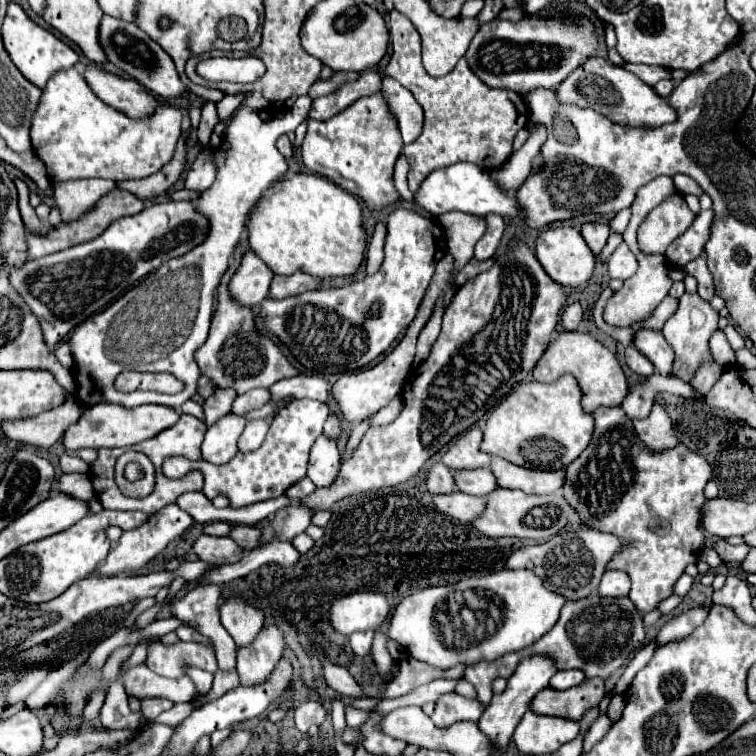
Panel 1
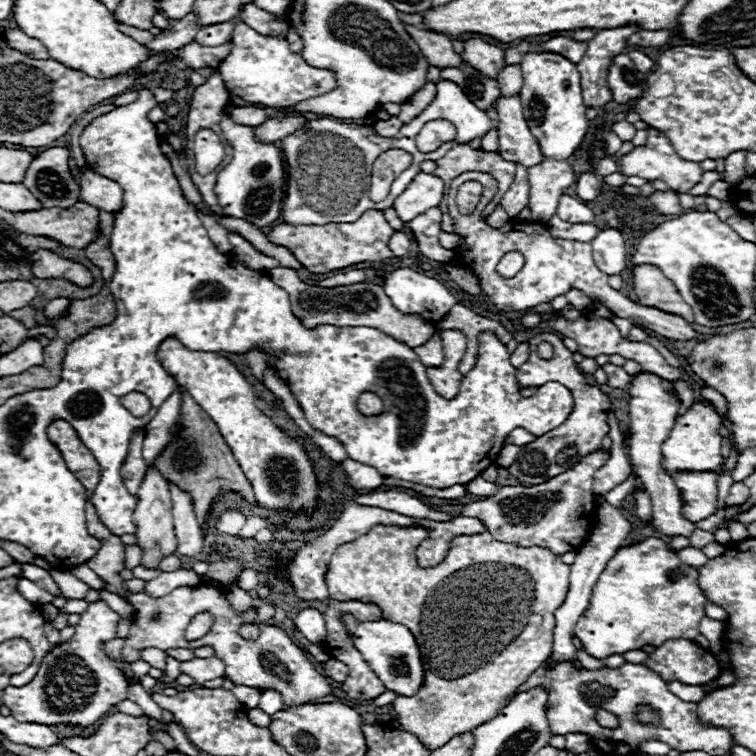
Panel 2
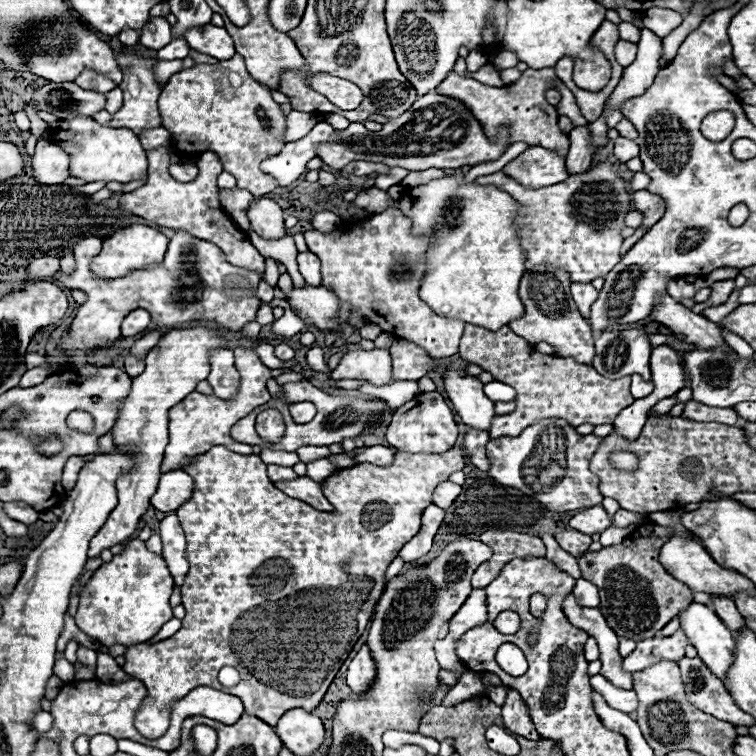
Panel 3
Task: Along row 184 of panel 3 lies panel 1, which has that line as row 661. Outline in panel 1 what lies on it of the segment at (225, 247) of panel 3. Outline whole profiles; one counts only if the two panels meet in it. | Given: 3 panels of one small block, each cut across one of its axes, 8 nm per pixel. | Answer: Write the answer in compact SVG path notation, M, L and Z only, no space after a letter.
M152 642L148 646L144 664L158 676L166 678L180 678L186 674L186 668L200 668L212 674L218 670L214 650L194 642L176 642L170 646Z

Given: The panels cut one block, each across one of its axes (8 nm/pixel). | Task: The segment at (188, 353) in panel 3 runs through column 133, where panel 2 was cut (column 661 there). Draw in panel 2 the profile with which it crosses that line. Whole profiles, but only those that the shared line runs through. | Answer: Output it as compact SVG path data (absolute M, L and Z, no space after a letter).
M644 372L644 374L634 376L632 388L630 388L628 458L632 462L634 474L640 478L642 486L650 492L650 498L652 498L652 520L650 520L650 524L654 526L654 530L660 532L660 534L664 534L664 536L668 536L668 538L674 538L674 536L690 538L696 528L706 530L706 532L712 532L712 530L718 530L722 526L722 522L726 520L726 514L724 514L724 510L726 510L724 498L726 498L726 492L730 490L730 486L734 484L734 480L732 480L730 474L720 474L718 476L718 492L720 492L720 502L718 502L720 504L720 510L718 510L718 514L701 520L698 524L688 522L682 516L682 496L680 496L680 490L676 488L674 480L660 466L660 462L662 462L660 446L664 444L666 436L670 436L672 426L674 426L674 416L676 416L676 412L680 408L680 400L676 400L674 396L670 396L666 392L666 388L670 388L670 384L666 380L654 376L654 374Z

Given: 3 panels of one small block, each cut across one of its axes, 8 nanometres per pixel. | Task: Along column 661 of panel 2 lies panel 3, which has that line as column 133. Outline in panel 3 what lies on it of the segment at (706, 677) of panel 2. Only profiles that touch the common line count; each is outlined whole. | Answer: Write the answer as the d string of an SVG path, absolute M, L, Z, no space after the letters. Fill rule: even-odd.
M216 446L210 452L206 452L202 456L196 456L194 462L182 466L182 470L188 472L194 478L194 490L192 490L190 500L176 510L176 514L178 514L178 518L182 522L184 534L186 534L186 550L184 550L184 554L186 554L186 560L190 564L188 574L186 574L184 584L182 584L182 606L186 608L186 616L182 618L182 628L174 636L170 636L170 638L166 638L162 642L156 642L156 644L130 646L128 652L124 654L124 658L126 658L126 664L122 666L124 672L134 676L134 678L138 678L138 680L142 680L142 684L148 690L148 696L142 702L142 706L136 712L136 718L134 718L136 730L142 736L146 736L146 738L160 738L162 734L166 734L166 730L170 726L172 706L178 700L182 700L182 696L186 696L192 688L198 688L198 686L210 686L210 688L226 690L228 694L238 696L244 702L246 714L256 716L256 718L264 720L270 726L274 726L280 720L282 712L286 712L290 708L314 710L320 704L320 700L324 698L324 694L326 694L328 686L332 684L336 672L340 670L342 662L348 658L352 646L356 644L356 640L362 636L366 624L370 622L370 618L374 614L374 606L376 606L376 602L380 600L380 596L384 592L384 586L386 586L384 584L384 574L386 574L390 562L398 556L400 548L412 536L418 534L418 530L420 530L420 516L422 516L424 508L432 502L434 488L442 480L446 480L452 472L462 470L462 468L464 468L464 450L462 450L462 446L452 446L450 450L446 450L442 454L408 454L408 452L398 452L398 454L394 454L394 464L390 464L390 466L356 464L352 468L344 468L344 470L334 472L332 476L329 476L321 483L322 492L334 506L334 512L320 512L320 510L312 508L310 504L304 504L304 502L294 500L294 498L286 496L284 492L280 492L268 480L266 464L256 454L244 456L244 454L236 454L236 452L228 450L226 446ZM224 666L234 666L240 672L240 682L234 688L224 688L218 682L218 672Z

